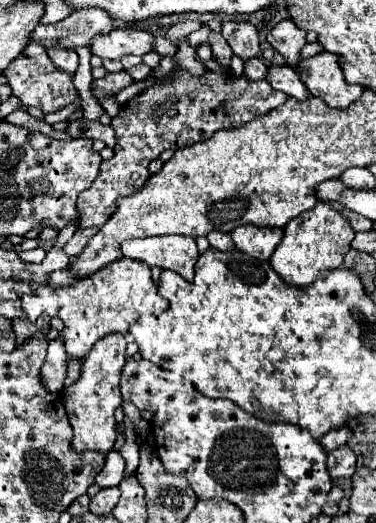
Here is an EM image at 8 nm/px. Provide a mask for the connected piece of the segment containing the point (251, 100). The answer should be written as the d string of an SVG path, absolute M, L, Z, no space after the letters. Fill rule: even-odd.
M182 67L174 68L179 68L179 74L173 73L156 87L148 87L146 91L138 93L112 119L110 125L116 131L114 157L102 161L100 173L92 187L80 193L76 201L80 215L78 229L104 225L110 213L116 209L116 199L132 195L136 189L140 189L140 185L150 177L148 163L164 149L176 151L180 147L206 141L220 129L232 129L248 123L288 101L288 95L276 91L266 79L248 81L244 77L234 77L232 73L216 75L212 71L202 77L184 79L184 75L190 73Z

